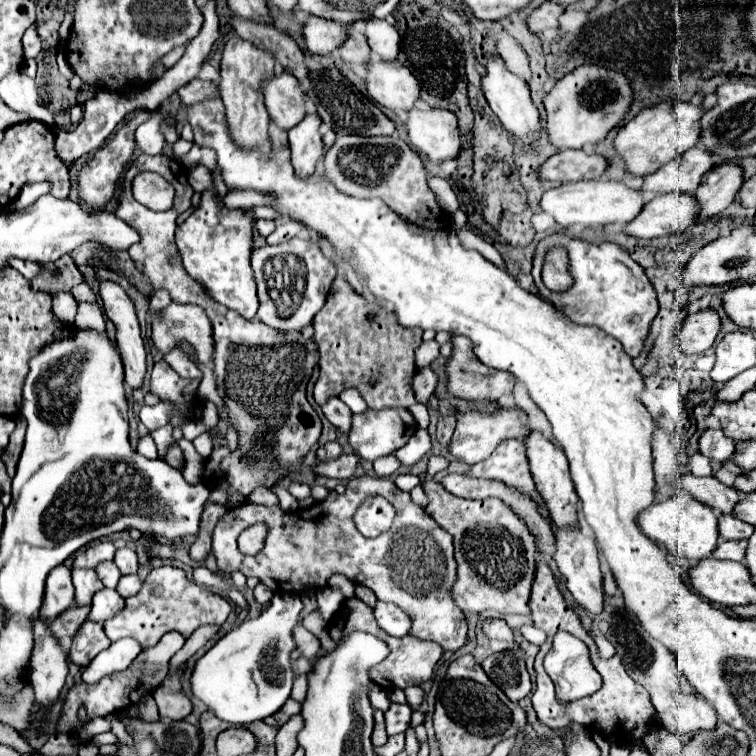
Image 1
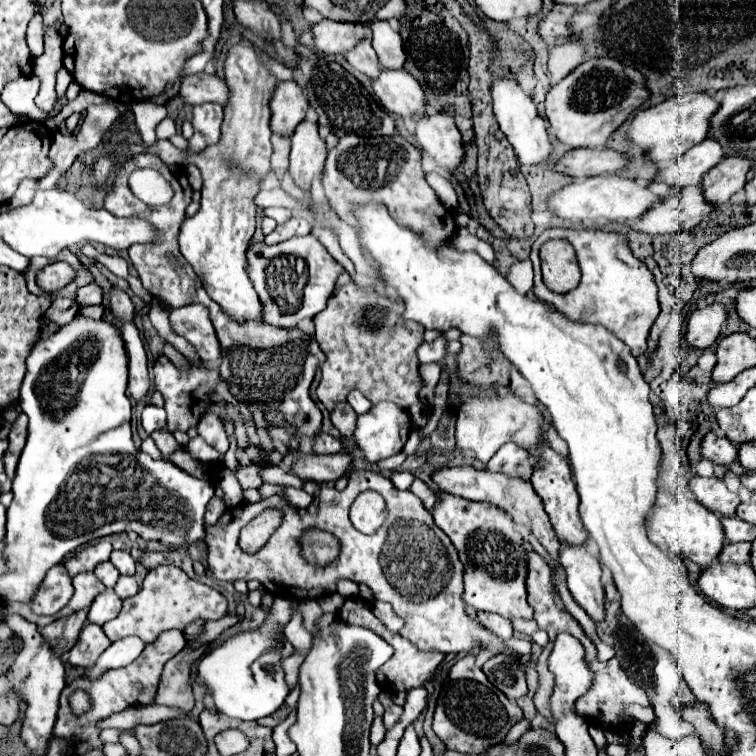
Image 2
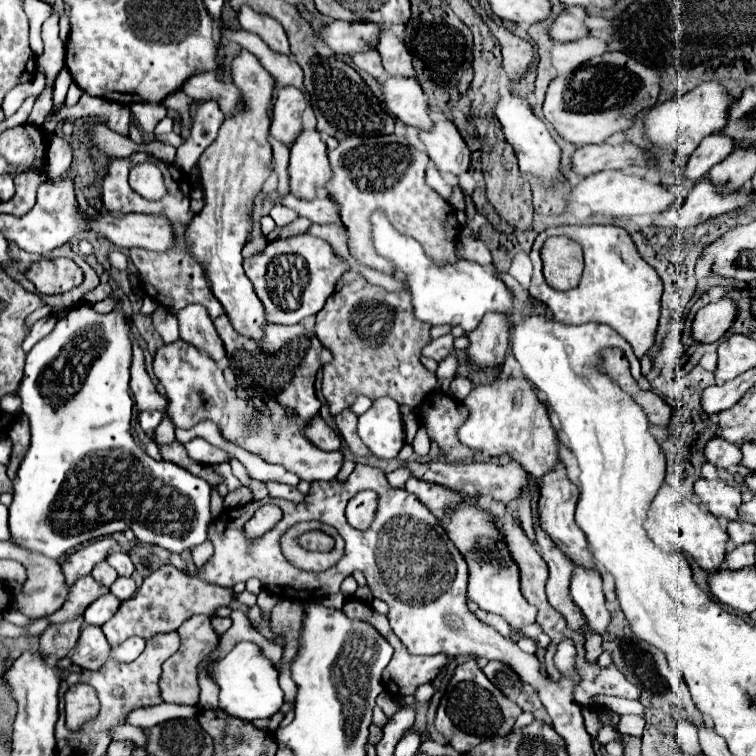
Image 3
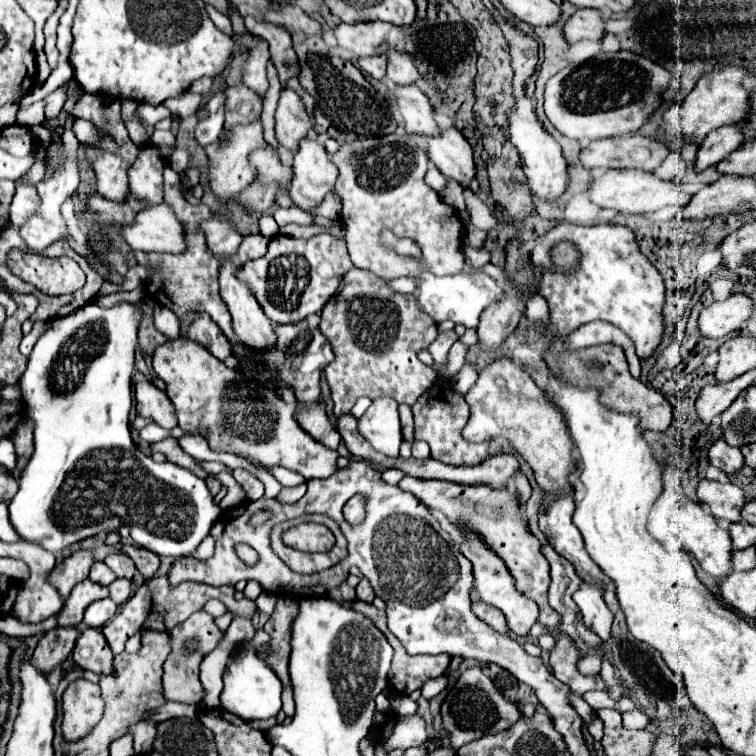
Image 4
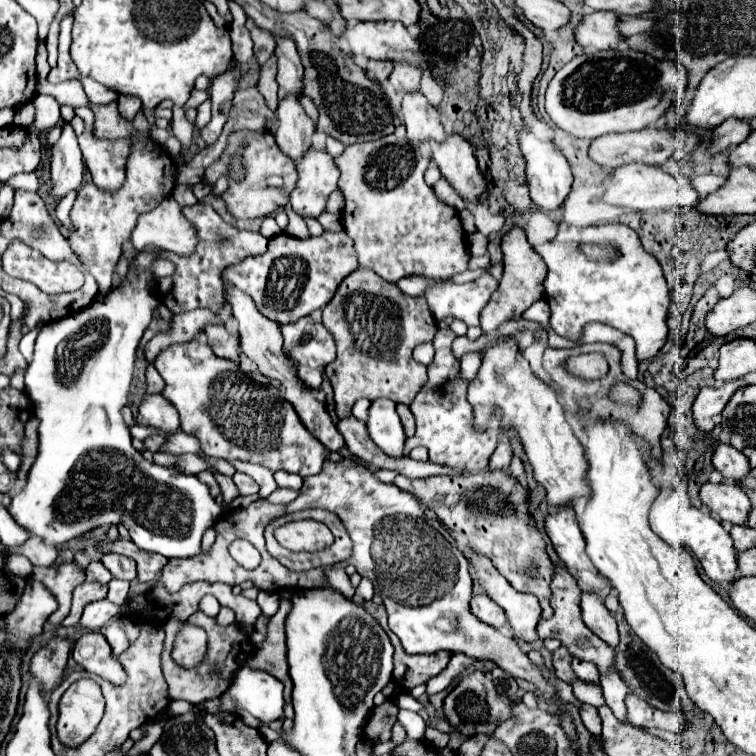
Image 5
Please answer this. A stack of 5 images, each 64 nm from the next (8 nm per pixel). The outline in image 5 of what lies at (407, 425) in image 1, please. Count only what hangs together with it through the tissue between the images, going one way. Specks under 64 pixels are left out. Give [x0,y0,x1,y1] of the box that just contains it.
[366,398,406,456]

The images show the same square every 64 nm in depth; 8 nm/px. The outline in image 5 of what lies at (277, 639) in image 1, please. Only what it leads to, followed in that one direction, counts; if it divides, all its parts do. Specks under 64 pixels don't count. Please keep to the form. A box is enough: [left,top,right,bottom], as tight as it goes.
[226,662,284,724]

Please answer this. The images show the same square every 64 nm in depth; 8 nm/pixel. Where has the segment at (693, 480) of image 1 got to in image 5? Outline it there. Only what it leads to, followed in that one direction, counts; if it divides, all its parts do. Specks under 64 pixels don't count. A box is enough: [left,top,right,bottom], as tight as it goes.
[700,482,750,524]

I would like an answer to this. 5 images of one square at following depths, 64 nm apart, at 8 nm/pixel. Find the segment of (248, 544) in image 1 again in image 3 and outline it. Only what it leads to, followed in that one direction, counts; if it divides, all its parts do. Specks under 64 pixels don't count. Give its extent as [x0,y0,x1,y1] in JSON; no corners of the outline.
[244,504,282,542]

